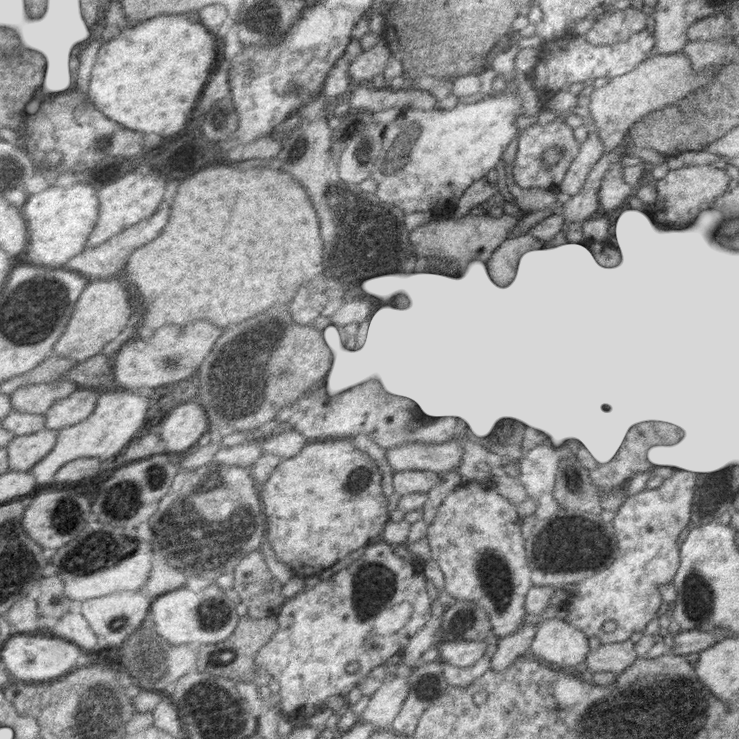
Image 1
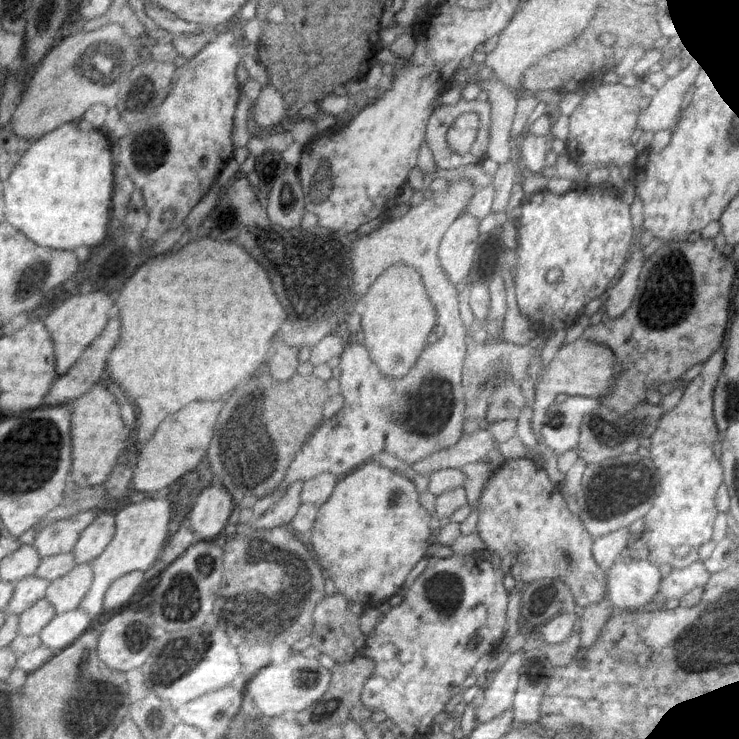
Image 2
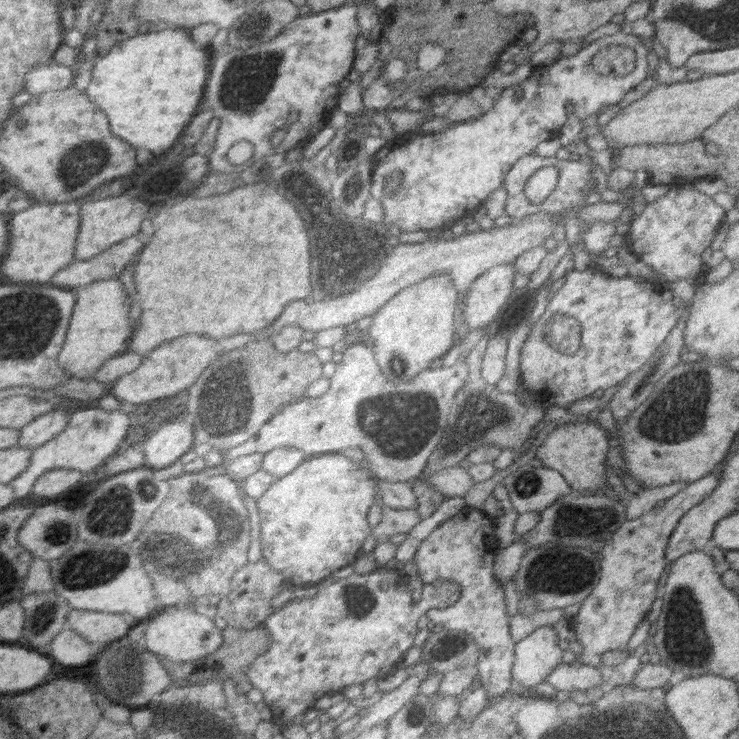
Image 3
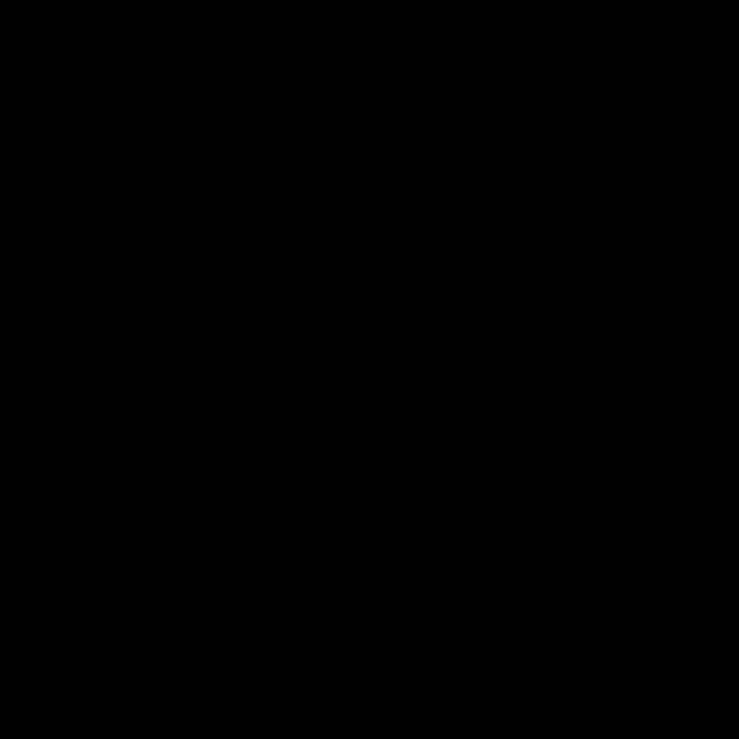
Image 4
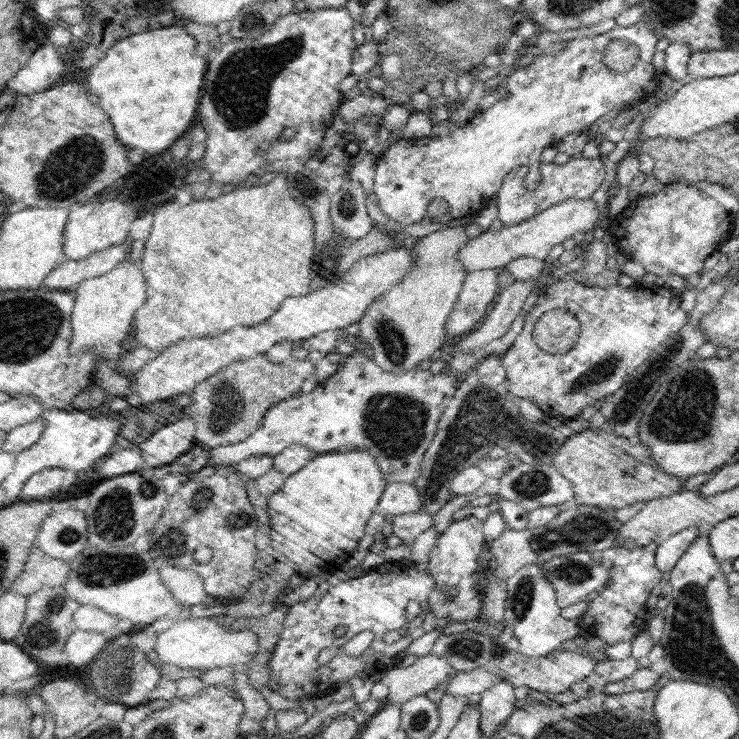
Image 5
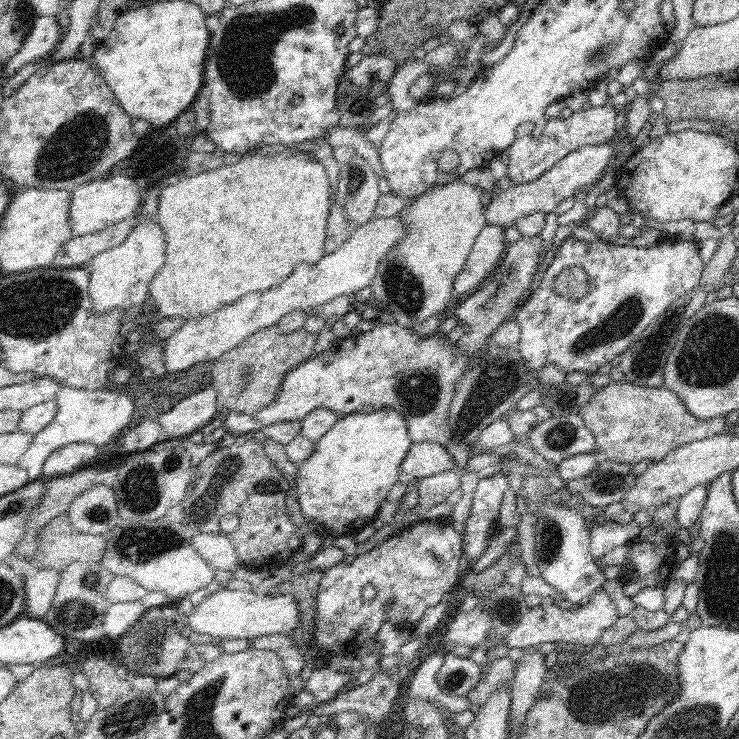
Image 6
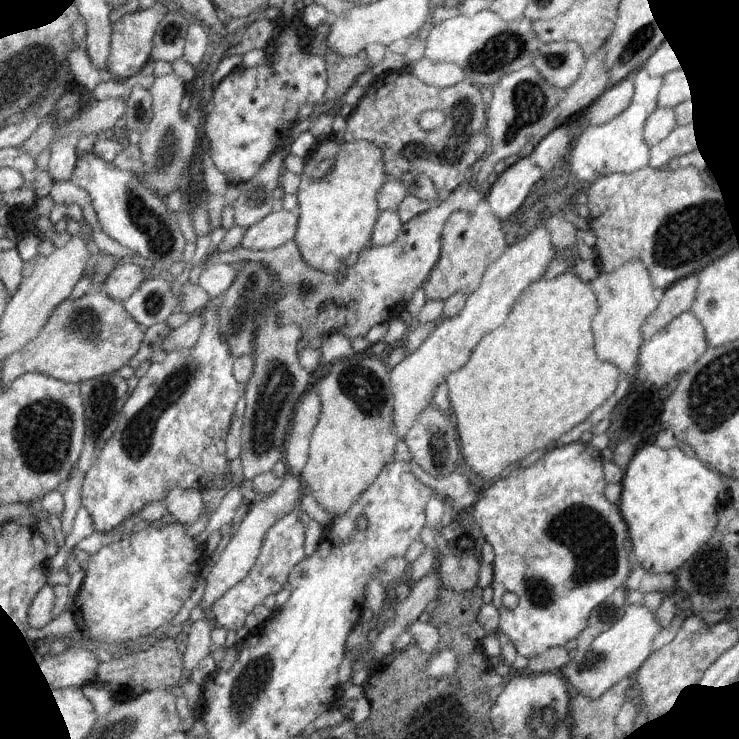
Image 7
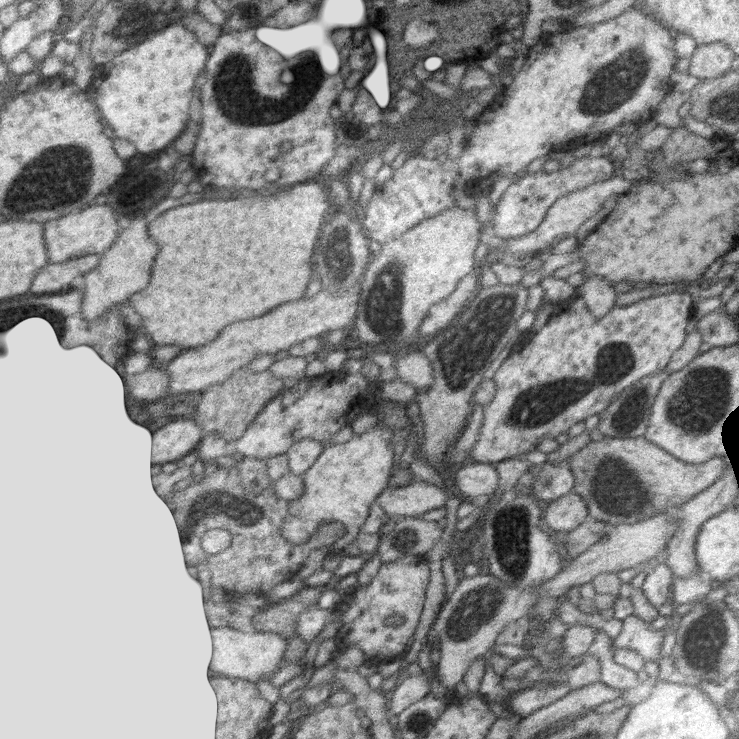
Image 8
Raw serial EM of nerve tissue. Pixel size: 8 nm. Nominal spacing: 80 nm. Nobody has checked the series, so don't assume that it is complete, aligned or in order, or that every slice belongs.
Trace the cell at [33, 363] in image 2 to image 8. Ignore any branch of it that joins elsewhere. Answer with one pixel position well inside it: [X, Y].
[11, 253]

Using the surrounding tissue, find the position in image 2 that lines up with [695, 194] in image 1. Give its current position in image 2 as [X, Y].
[612, 117]

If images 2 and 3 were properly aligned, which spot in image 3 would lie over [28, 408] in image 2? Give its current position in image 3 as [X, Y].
[38, 280]

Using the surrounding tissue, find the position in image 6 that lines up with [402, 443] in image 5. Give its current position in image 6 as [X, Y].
[424, 402]

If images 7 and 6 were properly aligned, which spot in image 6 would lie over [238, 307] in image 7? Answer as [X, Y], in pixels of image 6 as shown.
[488, 400]

